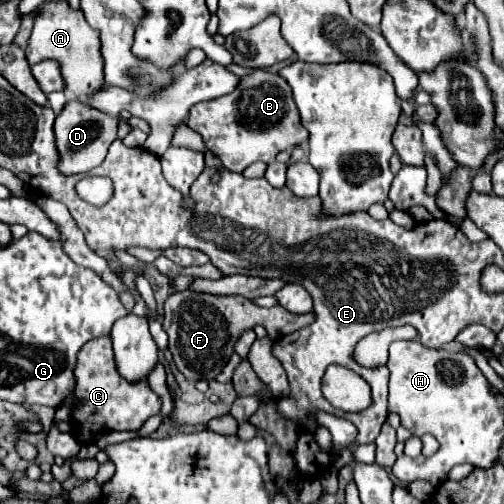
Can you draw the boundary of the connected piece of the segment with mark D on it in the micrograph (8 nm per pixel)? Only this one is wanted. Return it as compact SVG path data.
M71 100L65 104L65 108L55 118L53 132L55 132L55 146L57 146L57 152L61 158L57 162L57 170L63 176L65 174L67 176L85 174L85 172L93 170L95 166L99 166L99 162L103 162L103 158L107 156L107 148L117 136L117 118L109 116L105 112L99 112L83 102Z

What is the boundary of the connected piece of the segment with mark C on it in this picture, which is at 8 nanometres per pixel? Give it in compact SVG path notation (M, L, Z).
M95 338L83 346L79 352L79 366L75 368L75 418L73 418L73 434L81 442L93 442L99 430L137 430L143 422L155 416L161 408L159 396L149 388L147 382L139 382L139 386L131 386L119 378L113 362L113 346L109 338Z

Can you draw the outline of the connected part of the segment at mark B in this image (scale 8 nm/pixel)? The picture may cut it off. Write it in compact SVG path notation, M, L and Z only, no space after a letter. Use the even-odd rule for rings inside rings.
M253 70L251 74L243 76L237 84L237 88L221 98L209 100L209 102L199 102L191 108L191 118L189 118L189 128L201 134L205 146L221 158L223 166L231 172L243 172L249 164L253 162L265 162L269 164L281 150L301 146L307 142L309 132L301 126L299 120L299 110L293 102L293 94L289 84L277 74L277 72L267 72L267 70Z

